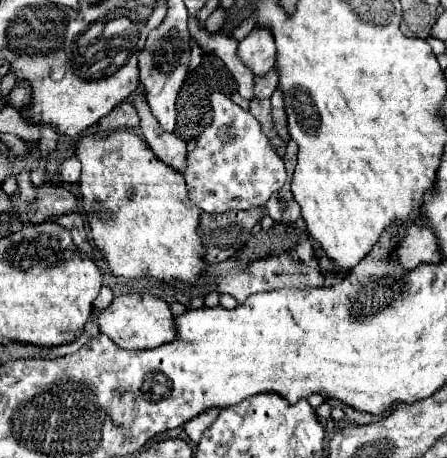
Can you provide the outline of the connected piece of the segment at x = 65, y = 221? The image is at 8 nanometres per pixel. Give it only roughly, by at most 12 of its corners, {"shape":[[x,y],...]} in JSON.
{"shape":[[77,212],[53,216],[53,222],[73,234],[75,244],[91,254],[83,218]]}

